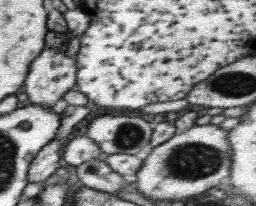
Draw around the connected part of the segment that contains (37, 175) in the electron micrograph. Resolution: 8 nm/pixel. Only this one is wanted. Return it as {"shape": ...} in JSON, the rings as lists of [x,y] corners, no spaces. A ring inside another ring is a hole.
{"shape":[[[52,138],[37,154],[31,159],[27,171],[28,184],[35,182],[43,182],[50,177],[59,166],[59,154],[61,154],[62,146],[67,142],[60,138]]]}

